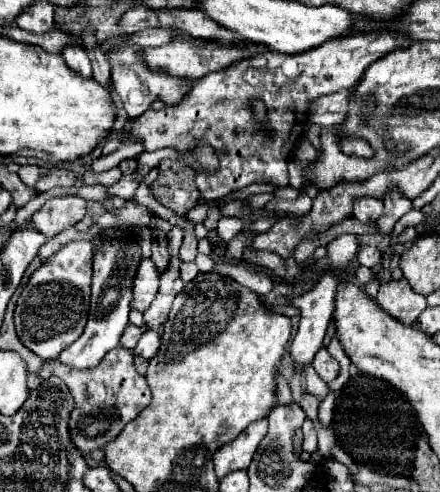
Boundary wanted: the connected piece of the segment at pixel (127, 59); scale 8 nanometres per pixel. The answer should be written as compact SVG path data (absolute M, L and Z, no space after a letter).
M120 42L118 46L110 46L106 52L106 58L110 62L112 88L122 98L124 110L128 112L130 118L138 118L140 114L144 114L150 108L152 98L162 100L166 106L176 106L192 90L192 84L186 82L184 78L170 78L166 74L166 70L150 70L146 66L146 62L138 62L138 54L142 54L142 50L144 50L142 46L134 46L130 42Z

